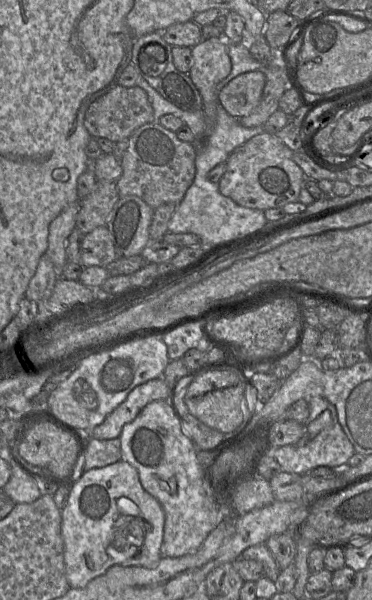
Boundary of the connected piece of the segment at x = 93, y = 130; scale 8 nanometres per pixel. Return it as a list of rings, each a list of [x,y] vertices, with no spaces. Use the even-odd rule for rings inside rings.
[[[117,83],[108,86],[108,91],[88,108],[84,126],[92,138],[106,138],[113,142],[129,139],[139,127],[155,123],[153,108],[147,93],[140,87],[122,87]]]

